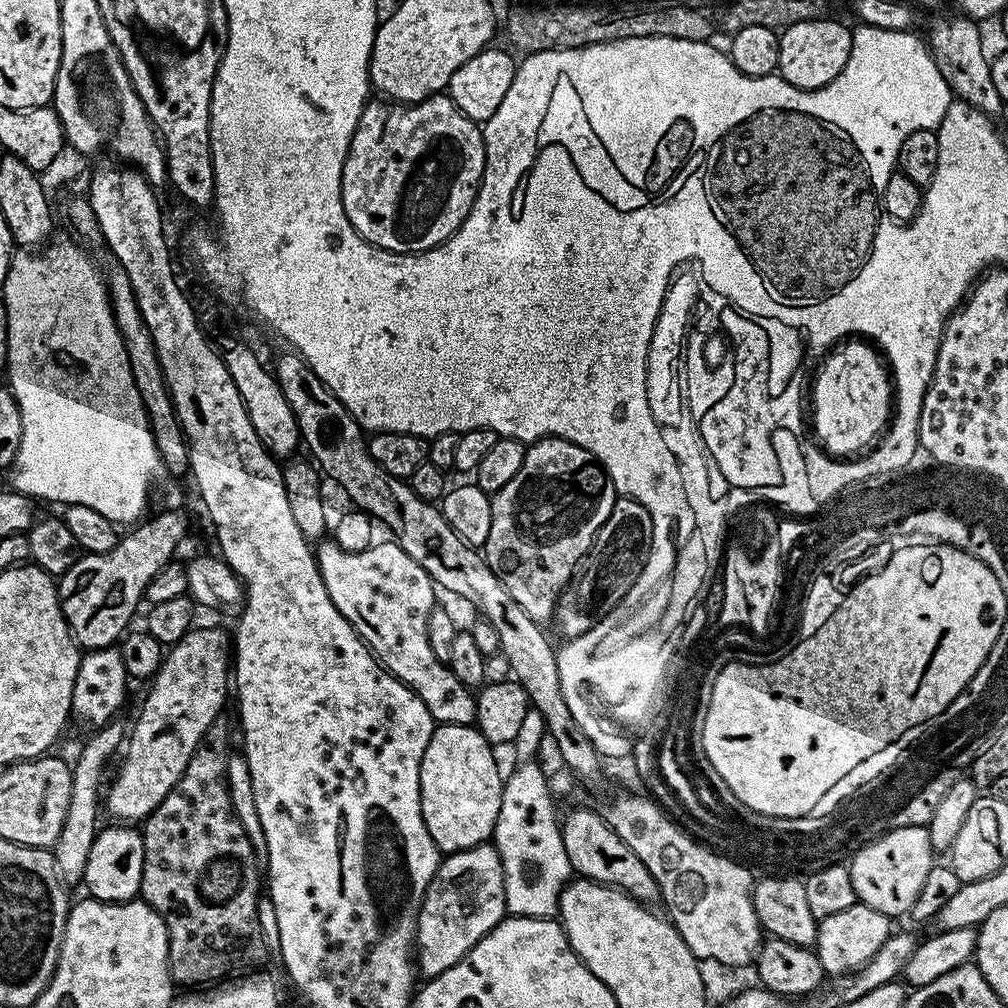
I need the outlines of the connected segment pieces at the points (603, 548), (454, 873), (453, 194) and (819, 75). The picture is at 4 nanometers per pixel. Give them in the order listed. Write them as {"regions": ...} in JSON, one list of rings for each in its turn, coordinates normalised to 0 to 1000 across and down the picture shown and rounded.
{"regions":[[[[615,492],[609,498],[609,506],[605,506],[605,514],[591,527],[585,546],[573,558],[552,599],[550,620],[560,633],[577,630],[592,622],[596,618],[594,615],[611,598],[614,600],[625,581],[629,581],[646,549],[647,519],[641,502],[624,492]]],[[[487,836],[471,837],[460,845],[449,845],[438,852],[435,863],[427,875],[413,912],[411,952],[418,969],[437,968],[450,958],[484,924],[501,912],[500,864],[494,843]]],[[[434,93],[416,99],[413,103],[398,103],[386,101],[381,97],[369,97],[362,103],[359,113],[355,117],[355,125],[349,134],[349,140],[343,153],[343,161],[339,169],[339,204],[343,208],[343,216],[351,224],[351,228],[361,238],[373,242],[375,246],[382,246],[388,250],[422,250],[435,244],[440,238],[445,238],[455,228],[457,220],[466,212],[468,201],[476,188],[476,178],[480,176],[480,133],[477,124],[471,119],[462,117],[458,109],[443,93]]],[[[827,19],[794,21],[774,32],[772,73],[781,83],[799,89],[814,87],[835,73],[835,65],[839,65],[843,58],[846,29]]]]}

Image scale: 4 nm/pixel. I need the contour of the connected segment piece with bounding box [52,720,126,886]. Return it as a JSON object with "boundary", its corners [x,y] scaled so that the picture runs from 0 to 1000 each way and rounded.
{"boundary":[[[110,714],[102,721],[94,723],[88,730],[90,731],[82,740],[75,756],[72,755],[69,798],[66,801],[62,826],[52,840],[60,870],[69,879],[82,874],[85,854],[97,824],[97,788],[103,760],[111,748],[120,743],[125,730],[125,722],[122,722],[117,714]]]}

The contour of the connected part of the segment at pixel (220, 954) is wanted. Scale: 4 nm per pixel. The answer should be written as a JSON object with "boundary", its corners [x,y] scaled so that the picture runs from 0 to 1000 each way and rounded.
{"boundary":[[[218,720],[207,722],[198,739],[192,744],[181,772],[169,788],[158,798],[152,806],[145,811],[141,817],[143,830],[143,858],[141,859],[141,875],[139,876],[139,889],[144,897],[148,897],[163,913],[167,924],[167,961],[171,967],[172,977],[187,976],[183,978],[210,978],[223,970],[233,969],[235,966],[245,965],[247,962],[257,961],[266,952],[266,937],[262,934],[262,921],[258,918],[258,885],[260,889],[260,857],[256,854],[256,846],[248,835],[244,823],[240,823],[240,815],[232,808],[232,800],[228,796],[226,777],[224,776],[224,756],[228,749],[226,734]]]}

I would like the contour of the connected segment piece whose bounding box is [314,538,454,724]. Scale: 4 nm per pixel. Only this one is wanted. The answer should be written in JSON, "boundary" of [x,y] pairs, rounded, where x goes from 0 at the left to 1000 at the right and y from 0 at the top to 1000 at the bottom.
{"boundary":[[[321,534],[313,541],[313,558],[317,562],[317,568],[321,574],[323,585],[335,601],[339,613],[347,617],[347,621],[355,628],[358,635],[365,640],[369,650],[385,664],[389,670],[394,671],[398,677],[407,684],[427,704],[430,715],[437,718],[449,717],[448,710],[448,683],[450,676],[448,667],[441,656],[436,655],[427,645],[427,633],[425,632],[425,618],[429,604],[434,602],[435,584],[429,578],[429,571],[403,550],[396,540],[386,538],[386,540],[370,539],[368,544],[358,548],[344,548],[339,546],[328,534]]]}

